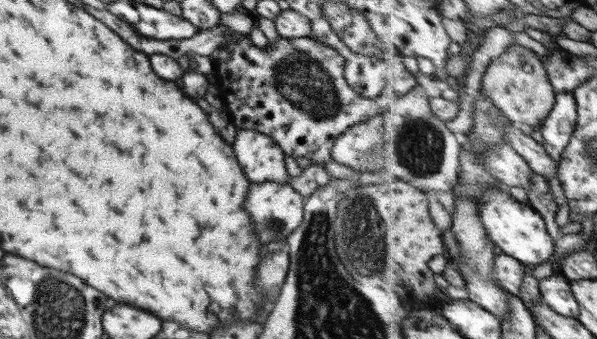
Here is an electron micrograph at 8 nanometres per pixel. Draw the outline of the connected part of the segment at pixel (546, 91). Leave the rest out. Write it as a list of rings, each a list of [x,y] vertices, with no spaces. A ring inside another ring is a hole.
[[[516,43],[486,68],[482,82],[484,94],[518,125],[527,123],[531,126],[543,126],[558,103],[558,95],[549,78],[546,62],[541,60],[539,54]]]

